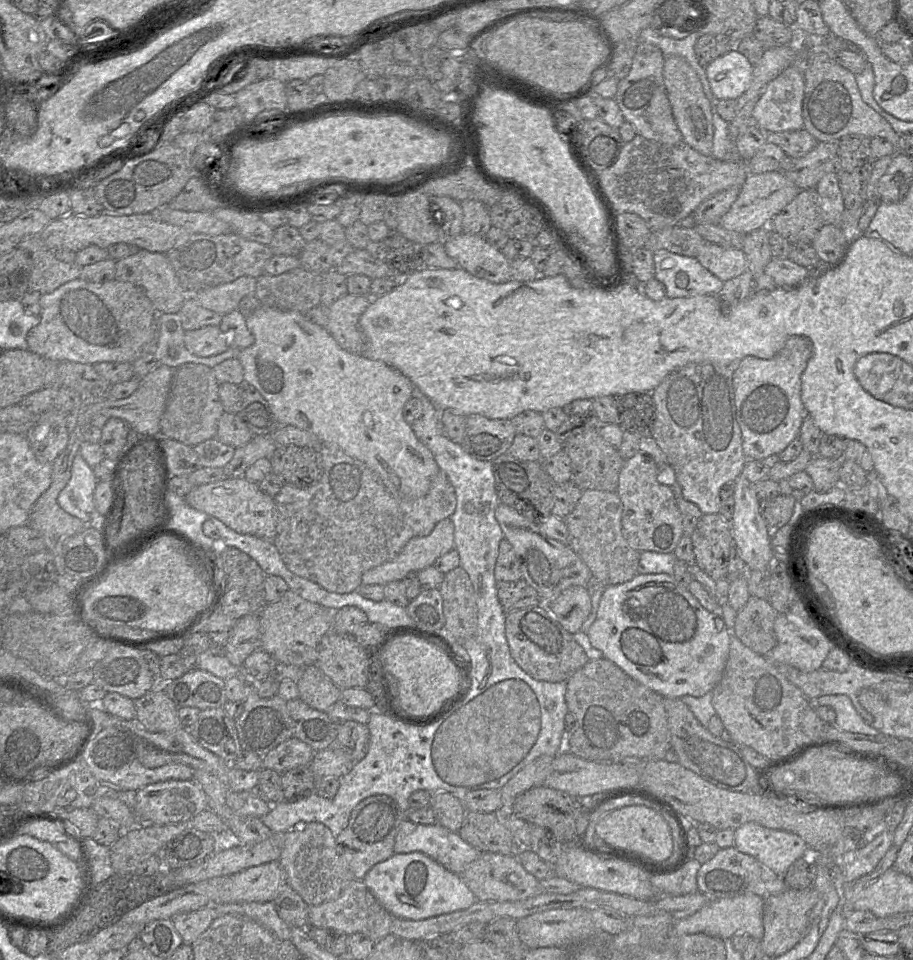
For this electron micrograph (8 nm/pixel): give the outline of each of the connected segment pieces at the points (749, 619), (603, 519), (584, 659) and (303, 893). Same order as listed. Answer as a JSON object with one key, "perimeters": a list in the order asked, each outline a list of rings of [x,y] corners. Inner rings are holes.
{"perimeters":[[[[750,596],[737,613],[732,634],[752,651],[769,656],[776,645],[774,622],[778,613],[768,599]]],[[[584,490],[574,510],[565,518],[568,545],[603,586],[628,582],[638,574],[641,552],[633,549],[623,536],[622,512],[616,492]]],[[[546,603],[507,613],[505,633],[511,656],[527,674],[536,680],[567,681],[590,661],[573,635],[565,630],[551,614]]],[[[311,822],[300,827],[294,827],[285,833],[285,842],[278,859],[286,874],[287,884],[290,885],[309,905],[319,905],[339,897],[344,887],[354,879],[336,845],[336,837],[322,823]]]]}

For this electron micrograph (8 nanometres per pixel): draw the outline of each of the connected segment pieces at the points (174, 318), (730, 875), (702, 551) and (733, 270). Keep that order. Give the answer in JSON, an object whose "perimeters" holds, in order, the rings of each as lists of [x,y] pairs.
{"perimeters":[[[[158,314],[159,340],[153,355],[164,365],[176,369],[184,364],[201,364],[213,368],[226,360],[237,359],[238,352],[230,347],[226,352],[212,357],[198,357],[190,353],[184,342],[186,331],[178,314]]],[[[734,846],[720,849],[712,859],[701,864],[696,879],[697,892],[708,899],[732,898],[744,893],[766,898],[788,888],[783,875],[777,875],[757,859],[738,851]]],[[[720,513],[703,514],[691,540],[695,564],[713,580],[725,579],[733,546],[730,522]]],[[[704,243],[696,259],[723,282],[747,270],[747,259],[742,249]]]]}

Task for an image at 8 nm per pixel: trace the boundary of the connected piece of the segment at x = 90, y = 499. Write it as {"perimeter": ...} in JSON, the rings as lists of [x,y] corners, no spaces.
{"perimeter":[[[78,453],[73,461],[71,478],[58,495],[59,506],[84,523],[95,523],[94,491],[97,483],[93,468]]]}

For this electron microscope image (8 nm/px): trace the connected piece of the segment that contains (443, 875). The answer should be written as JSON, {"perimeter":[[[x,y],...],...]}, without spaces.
{"perimeter":[[[421,852],[394,853],[390,858],[375,864],[362,881],[392,916],[408,920],[423,920],[467,909],[477,901],[461,875],[449,871]]]}

